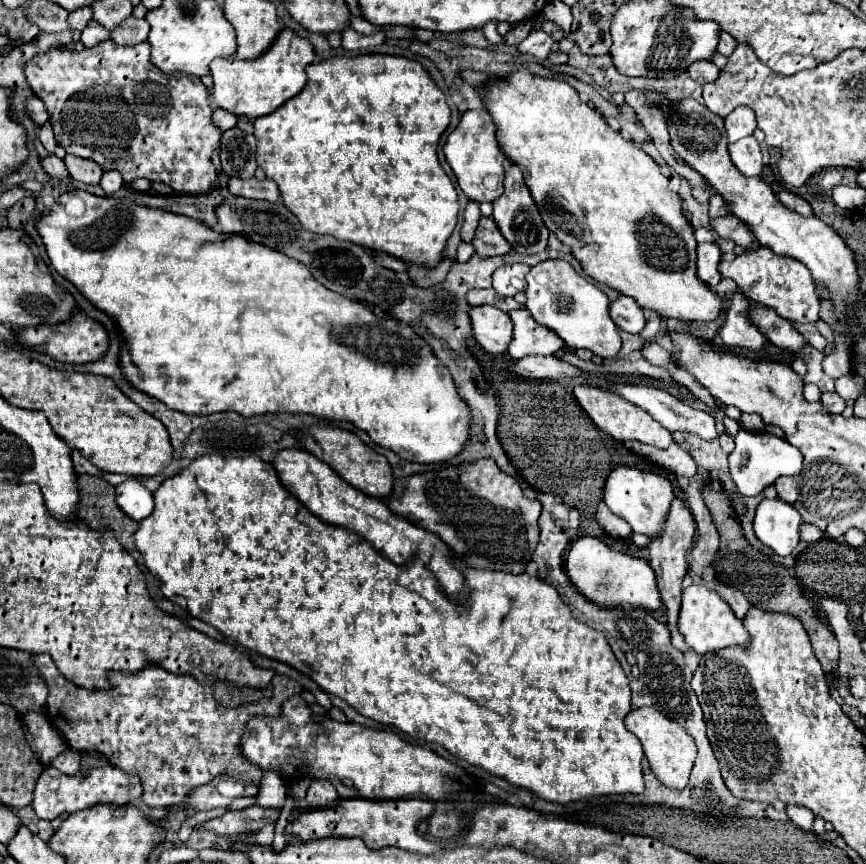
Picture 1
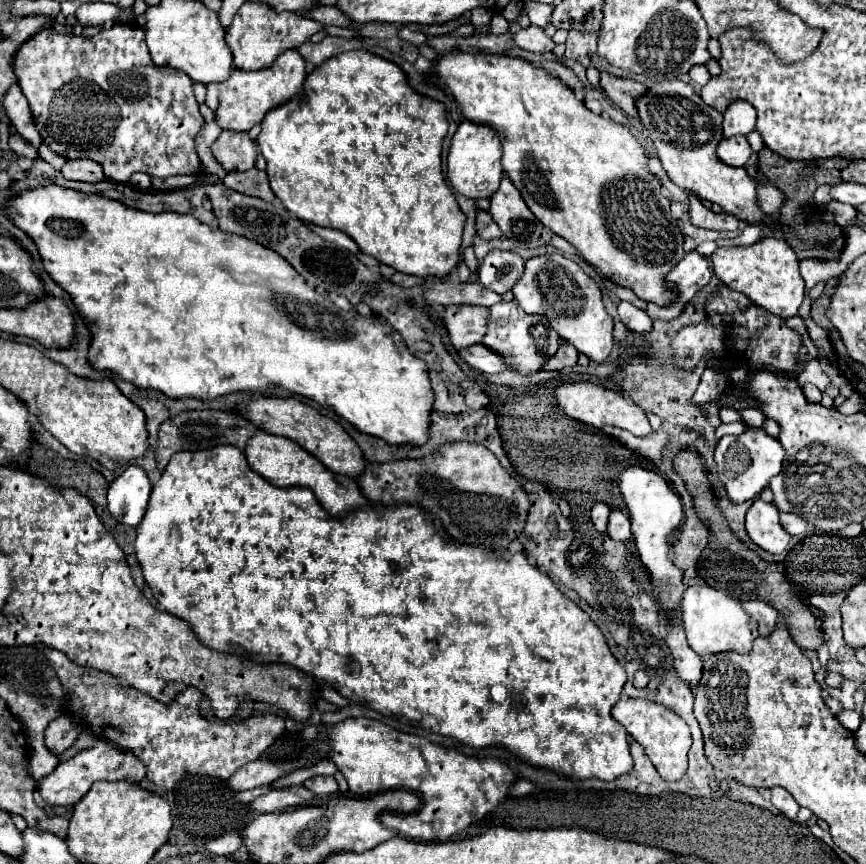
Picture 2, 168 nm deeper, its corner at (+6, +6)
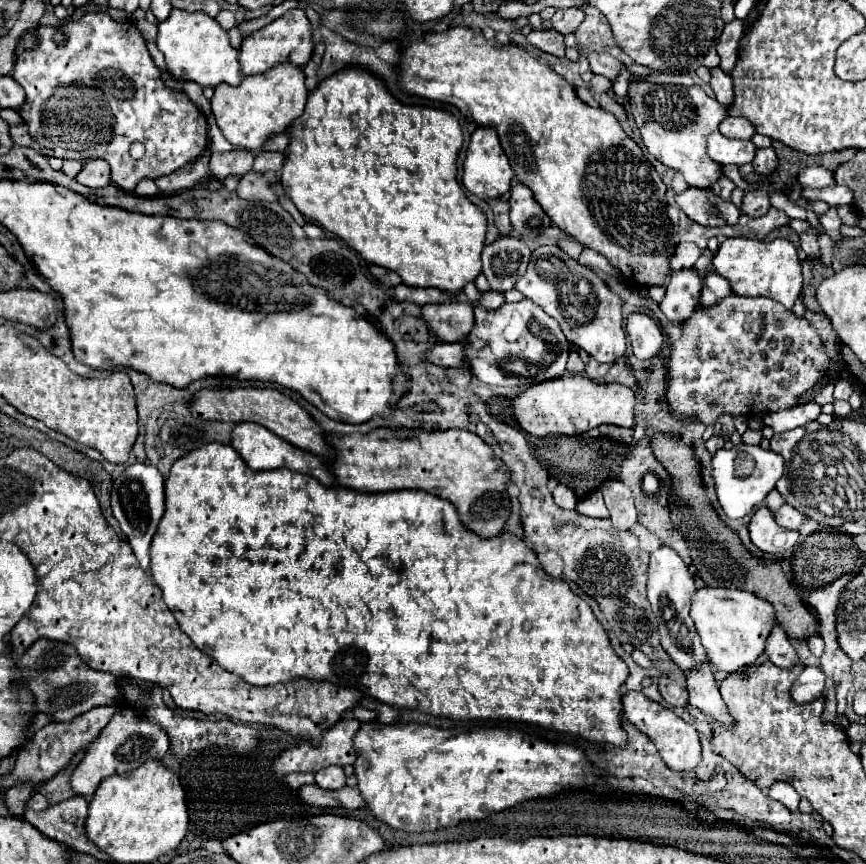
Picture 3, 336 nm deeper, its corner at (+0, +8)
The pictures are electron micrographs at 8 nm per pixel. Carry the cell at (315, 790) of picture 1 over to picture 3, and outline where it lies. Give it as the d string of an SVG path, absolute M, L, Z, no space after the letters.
M328 766L328 768L322 768L314 774L316 778L316 784L320 788L328 788L328 790L336 790L336 788L342 788L346 786L346 776L344 776L344 770L342 766Z

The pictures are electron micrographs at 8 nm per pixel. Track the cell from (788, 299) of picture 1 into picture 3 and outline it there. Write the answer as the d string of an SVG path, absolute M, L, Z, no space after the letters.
M726 238L712 260L714 270L730 282L730 288L738 296L768 296L788 310L800 298L802 290L802 264L798 260L796 248L784 238L772 242L750 240L750 238Z

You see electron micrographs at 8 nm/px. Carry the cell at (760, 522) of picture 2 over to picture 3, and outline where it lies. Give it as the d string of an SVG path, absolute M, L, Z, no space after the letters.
M758 508L748 524L750 540L762 552L786 552L798 542L796 530L780 528L768 508Z

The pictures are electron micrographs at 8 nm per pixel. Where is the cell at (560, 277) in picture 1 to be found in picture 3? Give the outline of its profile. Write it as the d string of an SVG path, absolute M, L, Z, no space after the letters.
M538 246L530 256L526 274L518 278L516 288L560 324L572 346L586 350L596 362L612 364L626 352L622 298L614 294L596 272L580 266L558 246Z

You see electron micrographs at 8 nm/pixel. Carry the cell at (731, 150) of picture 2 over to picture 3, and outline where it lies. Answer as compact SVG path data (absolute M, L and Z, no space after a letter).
M718 130L706 140L708 156L718 164L748 164L756 154L756 146L750 140L730 140L724 138Z

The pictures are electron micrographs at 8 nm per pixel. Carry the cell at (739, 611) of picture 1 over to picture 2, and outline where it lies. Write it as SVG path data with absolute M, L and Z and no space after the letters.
M748 600L740 602L740 606L758 622L758 632L760 636L766 636L774 630L776 624L776 610L770 604L764 604L762 600Z

